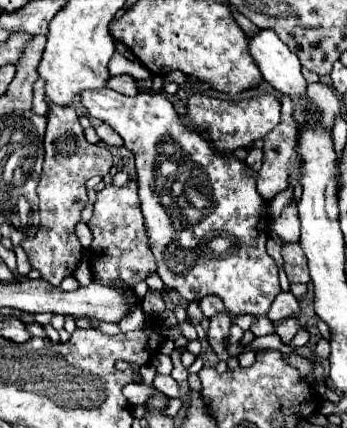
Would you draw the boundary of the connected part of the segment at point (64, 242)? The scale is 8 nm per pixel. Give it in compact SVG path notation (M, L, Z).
M48 103L48 127L44 137L44 169L38 183L40 199L40 225L34 239L24 239L22 249L28 255L32 269L40 273L44 281L58 287L64 277L72 275L82 259L82 245L74 233L80 213L86 205L86 181L94 175L106 175L112 167L112 153L108 147L90 145L84 139L78 115L72 107L60 107Z

